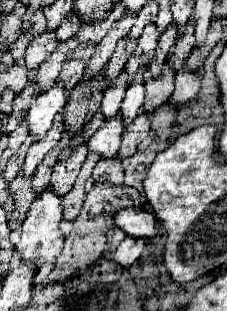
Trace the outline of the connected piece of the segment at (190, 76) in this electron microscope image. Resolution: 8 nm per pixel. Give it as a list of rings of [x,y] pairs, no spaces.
[[[182,65],[176,71],[176,91],[172,95],[172,103],[180,107],[182,103],[188,103],[198,91],[200,91],[200,75]]]

